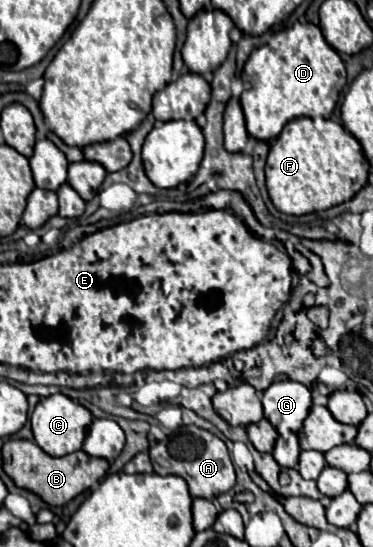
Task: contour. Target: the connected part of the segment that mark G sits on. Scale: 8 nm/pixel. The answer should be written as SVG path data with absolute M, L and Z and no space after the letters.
M284 380L264 392L262 406L264 416L278 432L300 432L312 408L312 394L304 384Z

